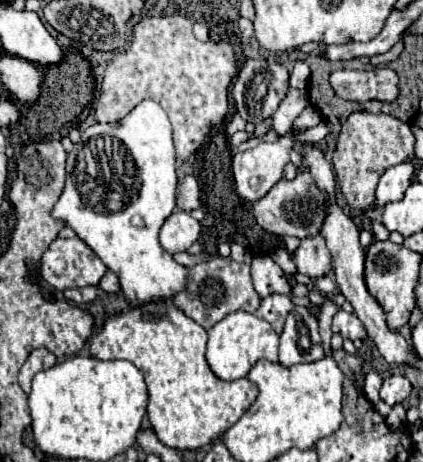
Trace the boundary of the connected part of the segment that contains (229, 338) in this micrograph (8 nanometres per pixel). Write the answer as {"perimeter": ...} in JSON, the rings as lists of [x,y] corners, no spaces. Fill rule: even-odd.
{"perimeter":[[[245,311],[229,313],[225,319],[221,319],[215,327],[209,331],[209,343],[207,343],[207,363],[211,371],[223,379],[223,381],[235,381],[247,377],[251,367],[259,359],[267,359],[271,363],[277,363],[277,347],[279,347],[279,335],[273,331],[273,327]]]}

